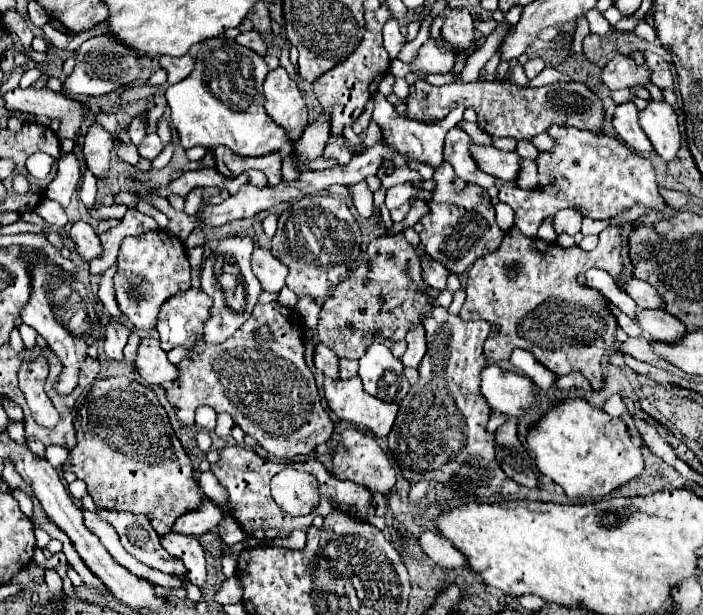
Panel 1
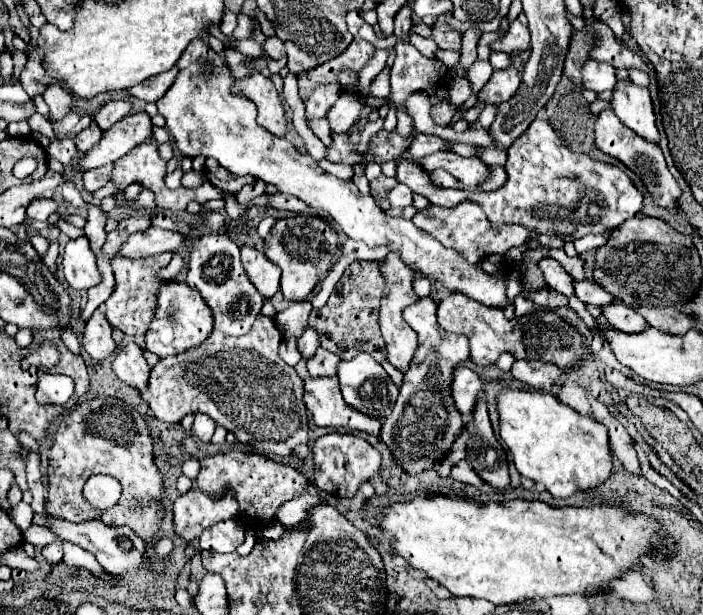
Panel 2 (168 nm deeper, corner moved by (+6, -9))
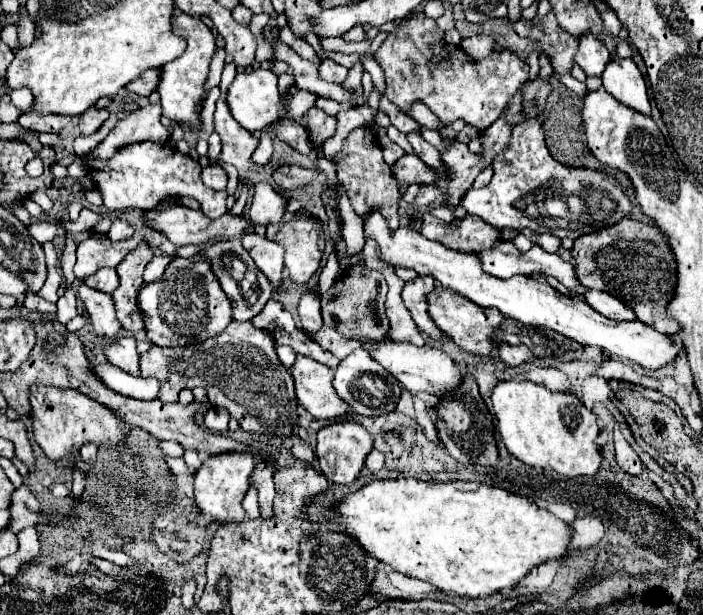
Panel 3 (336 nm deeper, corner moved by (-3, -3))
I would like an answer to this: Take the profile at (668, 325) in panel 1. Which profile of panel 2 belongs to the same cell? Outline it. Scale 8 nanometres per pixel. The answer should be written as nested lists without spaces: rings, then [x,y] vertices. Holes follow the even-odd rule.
[[[621,302],[601,306],[601,312],[607,318],[607,322],[613,328],[619,328],[621,332],[643,332],[643,328],[647,326],[647,322],[643,320],[641,314],[637,314],[635,310],[623,306]]]

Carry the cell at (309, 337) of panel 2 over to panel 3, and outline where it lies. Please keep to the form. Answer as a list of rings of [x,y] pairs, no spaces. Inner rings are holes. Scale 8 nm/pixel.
[[[318,288],[310,290],[308,294],[302,296],[298,312],[300,312],[300,320],[302,320],[302,328],[310,334],[318,332],[322,328],[322,316],[320,316],[320,300],[316,298]]]

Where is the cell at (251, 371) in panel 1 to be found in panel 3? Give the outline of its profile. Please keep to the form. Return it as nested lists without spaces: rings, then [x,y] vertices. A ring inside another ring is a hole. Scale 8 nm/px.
[[[230,322],[228,328],[218,334],[216,338],[208,338],[200,344],[184,346],[184,348],[160,348],[152,346],[148,352],[140,356],[140,370],[142,378],[154,376],[160,382],[160,394],[158,398],[162,402],[178,402],[178,394],[184,388],[196,388],[202,386],[208,392],[208,400],[212,406],[226,408],[232,418],[240,422],[240,426],[246,432],[266,434],[274,438],[290,438],[298,432],[298,398],[296,388],[292,382],[292,372],[280,362],[276,356],[276,340],[272,334],[264,334],[264,330],[256,330],[252,322]]]

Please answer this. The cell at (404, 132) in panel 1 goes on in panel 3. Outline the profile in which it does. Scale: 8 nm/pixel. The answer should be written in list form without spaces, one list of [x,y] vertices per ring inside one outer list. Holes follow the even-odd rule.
[[[538,118],[526,120],[512,130],[508,150],[498,154],[492,166],[492,182],[480,190],[470,188],[460,204],[468,214],[476,214],[498,228],[530,228],[558,238],[580,238],[592,230],[620,222],[632,210],[632,202],[618,178],[598,170],[568,168],[556,162],[546,146],[544,126]]]

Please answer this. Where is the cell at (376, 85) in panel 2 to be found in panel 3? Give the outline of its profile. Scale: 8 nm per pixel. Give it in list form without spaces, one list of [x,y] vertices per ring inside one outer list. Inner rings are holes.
[[[330,58],[322,60],[318,72],[320,72],[320,78],[322,78],[322,80],[326,80],[326,82],[334,82],[334,84],[344,84],[346,78],[348,78],[348,68],[336,64],[336,62],[330,60]]]

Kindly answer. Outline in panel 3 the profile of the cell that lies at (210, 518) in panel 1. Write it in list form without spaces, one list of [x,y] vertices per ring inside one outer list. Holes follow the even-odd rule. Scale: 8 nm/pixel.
[[[228,452],[204,460],[202,468],[194,476],[194,504],[198,510],[210,516],[210,520],[216,524],[236,524],[248,520],[248,514],[242,508],[242,500],[250,486],[250,474],[254,466],[256,458],[252,458],[252,454],[240,452]]]

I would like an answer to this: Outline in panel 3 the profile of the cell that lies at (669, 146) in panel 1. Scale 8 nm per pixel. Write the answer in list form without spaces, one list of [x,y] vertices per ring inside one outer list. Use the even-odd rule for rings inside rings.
[[[630,58],[612,60],[602,74],[602,84],[618,102],[624,102],[624,106],[644,116],[652,114],[648,88],[634,60]]]

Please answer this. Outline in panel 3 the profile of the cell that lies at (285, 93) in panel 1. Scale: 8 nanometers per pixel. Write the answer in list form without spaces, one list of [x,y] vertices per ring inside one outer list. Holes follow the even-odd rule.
[[[258,68],[258,70],[252,70],[250,74],[238,72],[236,80],[232,82],[232,86],[228,90],[228,106],[230,106],[232,116],[240,122],[240,126],[244,126],[250,132],[260,132],[268,126],[272,126],[274,122],[278,122],[278,116],[282,110],[276,74],[268,68]]]

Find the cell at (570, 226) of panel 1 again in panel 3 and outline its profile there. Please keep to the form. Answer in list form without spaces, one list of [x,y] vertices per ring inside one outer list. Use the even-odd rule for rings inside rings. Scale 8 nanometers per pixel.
[[[424,214],[420,232],[426,238],[438,240],[452,250],[474,252],[474,254],[486,250],[488,246],[494,246],[494,242],[504,240],[502,228],[492,226],[490,222],[476,218],[474,214],[466,214],[464,218],[450,224],[438,222],[438,218],[434,218],[432,214]]]

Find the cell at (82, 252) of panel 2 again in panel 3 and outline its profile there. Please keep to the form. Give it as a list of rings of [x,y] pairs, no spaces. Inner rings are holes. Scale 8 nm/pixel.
[[[100,268],[96,270],[96,274],[84,278],[84,284],[96,290],[102,290],[106,294],[112,294],[118,286],[118,274],[114,268]]]

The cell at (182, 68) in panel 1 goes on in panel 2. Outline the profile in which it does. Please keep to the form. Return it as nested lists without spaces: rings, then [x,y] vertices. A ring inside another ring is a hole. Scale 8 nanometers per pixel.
[[[173,68],[171,72],[161,72],[159,76],[151,76],[143,84],[137,84],[137,86],[129,88],[127,92],[133,98],[145,100],[145,102],[157,102],[167,92],[167,88],[173,84],[175,76],[177,76],[177,68]]]

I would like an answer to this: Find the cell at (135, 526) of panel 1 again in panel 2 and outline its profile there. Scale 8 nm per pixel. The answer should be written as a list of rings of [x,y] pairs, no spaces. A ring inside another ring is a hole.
[[[33,514],[33,520],[31,524],[37,524],[37,526],[43,526],[47,530],[51,530],[55,536],[59,536],[61,540],[65,542],[73,542],[77,546],[81,546],[83,550],[91,552],[97,562],[111,574],[135,574],[135,568],[147,564],[147,558],[143,556],[145,554],[145,542],[135,536],[133,532],[129,532],[129,528],[111,528],[111,526],[105,526],[99,518],[97,520],[91,520],[87,524],[71,524],[71,522],[65,522],[65,520],[57,520],[57,518],[47,518],[43,514]]]

